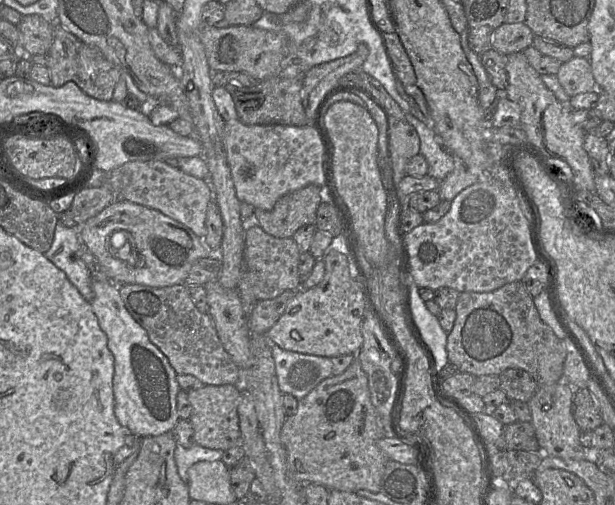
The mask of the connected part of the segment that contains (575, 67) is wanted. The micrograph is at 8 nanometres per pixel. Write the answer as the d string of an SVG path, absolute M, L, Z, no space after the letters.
M573 57L563 63L556 74L559 83L570 97L598 91L588 58Z

